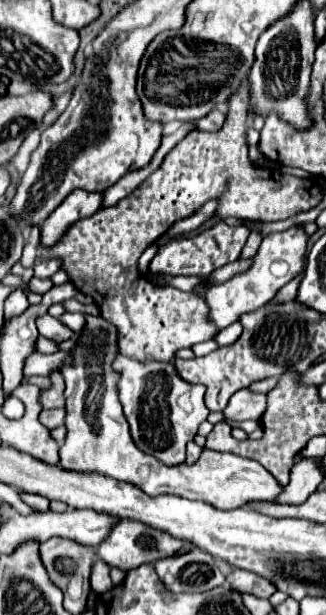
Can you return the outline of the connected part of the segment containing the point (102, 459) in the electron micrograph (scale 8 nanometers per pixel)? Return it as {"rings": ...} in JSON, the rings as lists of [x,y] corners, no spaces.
{"rings":[[[84,313],[84,317],[86,317],[84,329],[74,335],[76,345],[72,349],[72,363],[62,365],[62,369],[60,369],[60,373],[66,381],[66,393],[64,393],[64,397],[66,397],[66,419],[64,419],[64,425],[68,429],[66,441],[60,449],[60,465],[64,469],[98,471],[98,473],[104,473],[104,475],[114,477],[118,481],[138,485],[140,489],[144,489],[152,497],[172,493],[172,495],[180,495],[180,497],[186,497],[186,499],[206,501],[206,503],[214,505],[216,509],[236,509],[236,507],[246,505],[248,501],[274,501],[274,499],[280,497],[284,487],[276,481],[276,477],[272,473],[268,473],[262,465],[258,465],[256,461],[250,461],[250,459],[240,457],[240,455],[220,453],[220,451],[212,451],[212,449],[204,447],[194,465],[184,465],[184,463],[162,465],[152,455],[140,451],[130,437],[130,427],[128,427],[128,421],[122,413],[122,405],[118,401],[120,373],[114,371],[114,367],[112,367],[114,359],[118,357],[118,329],[116,329],[116,325],[112,325],[110,321],[106,321],[100,315],[94,317],[94,315]]]}

